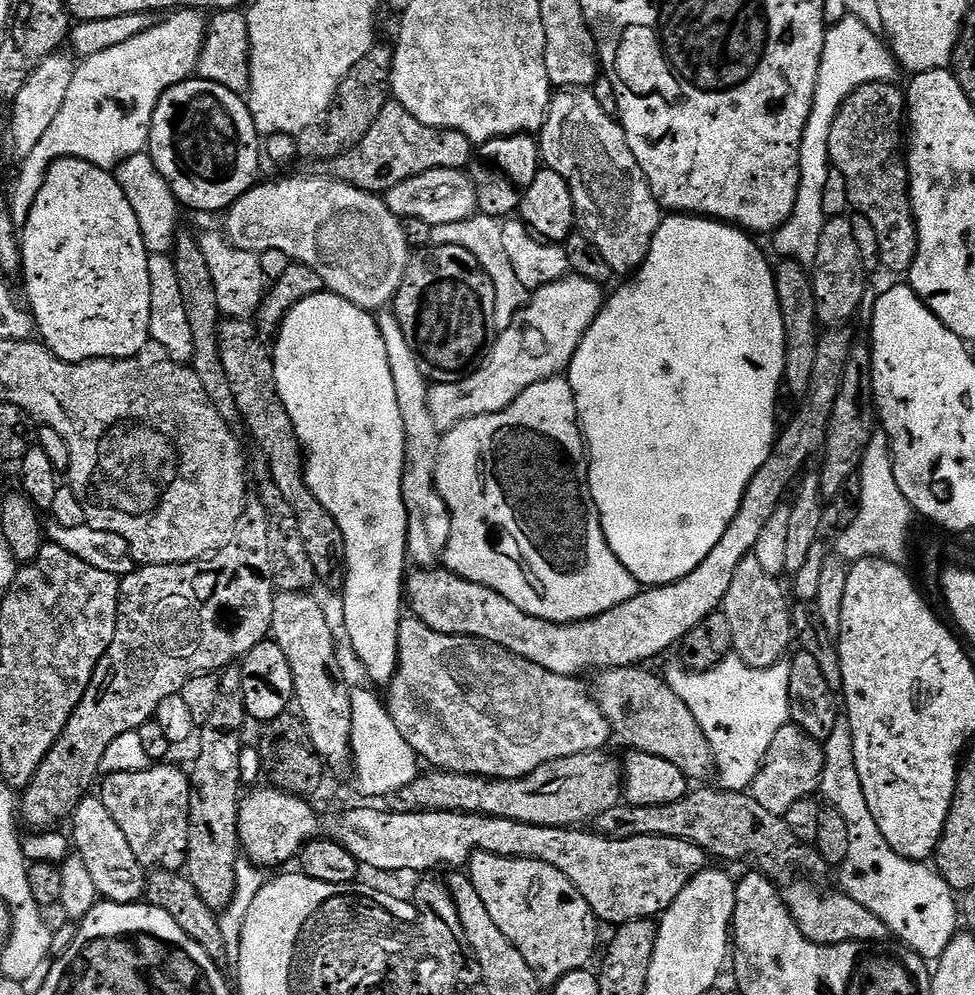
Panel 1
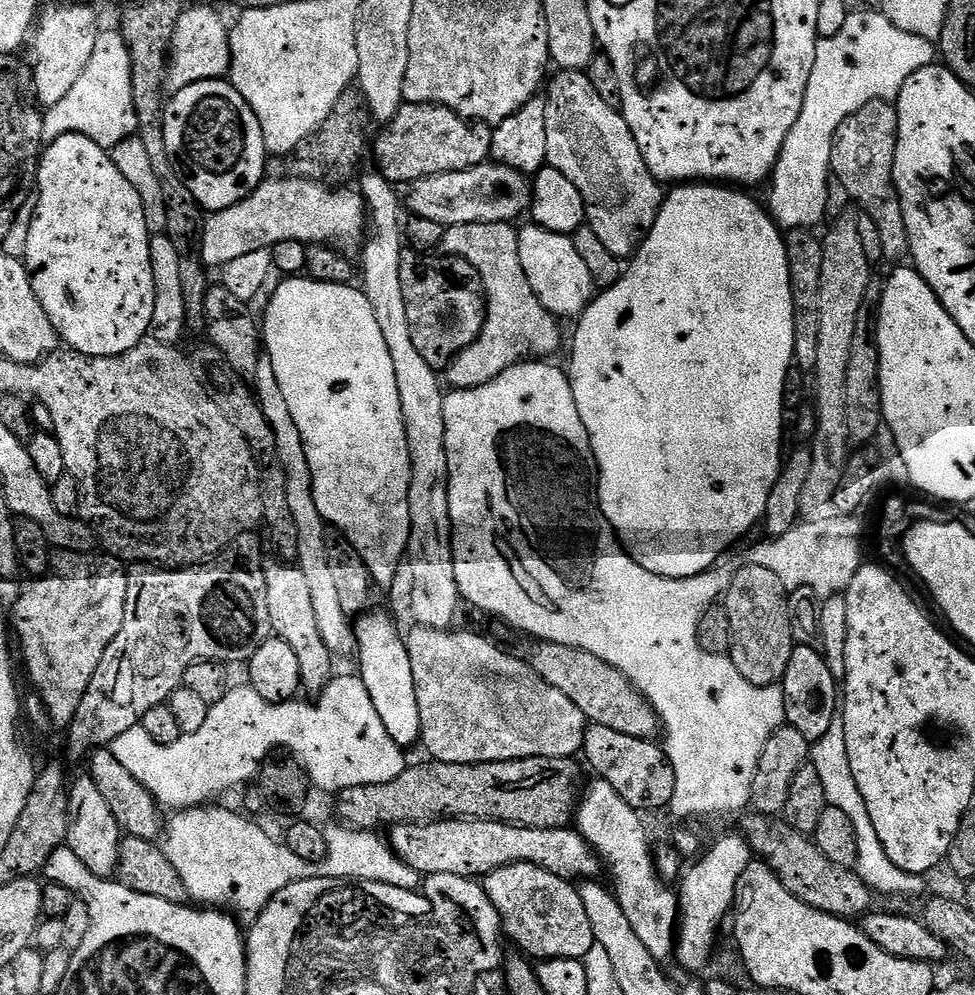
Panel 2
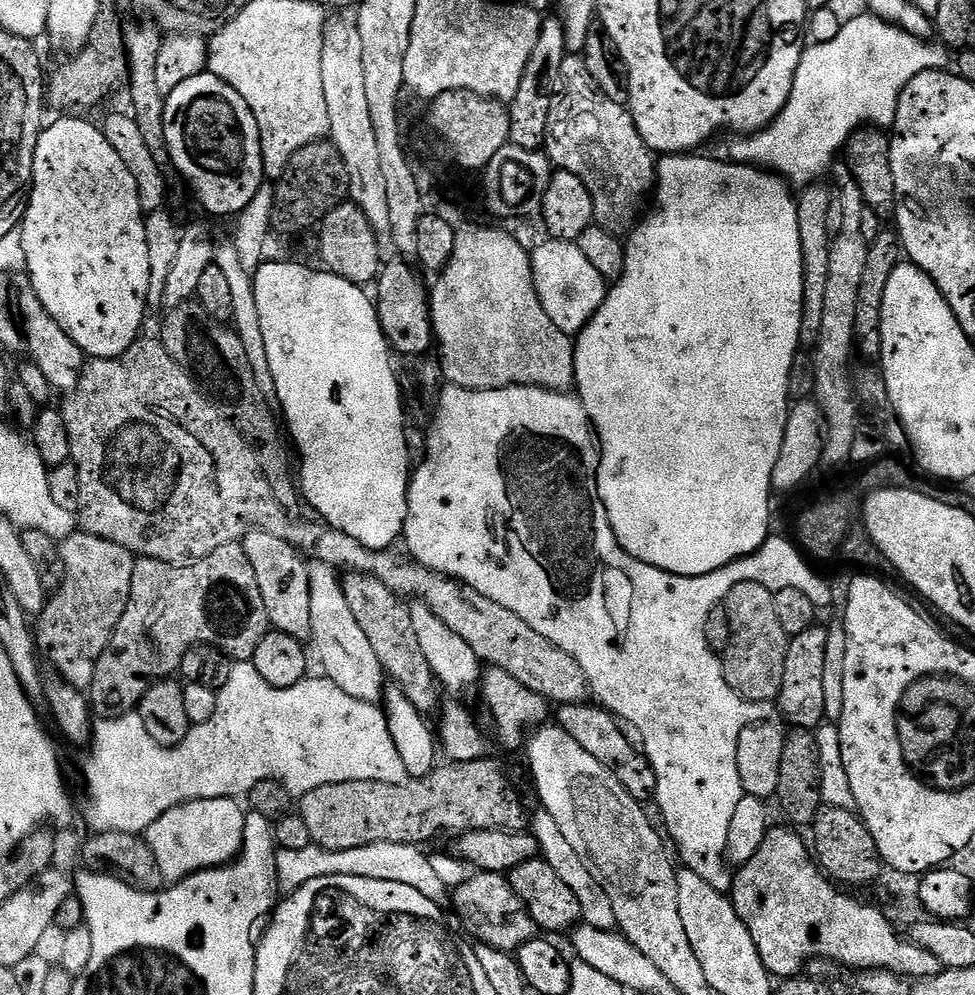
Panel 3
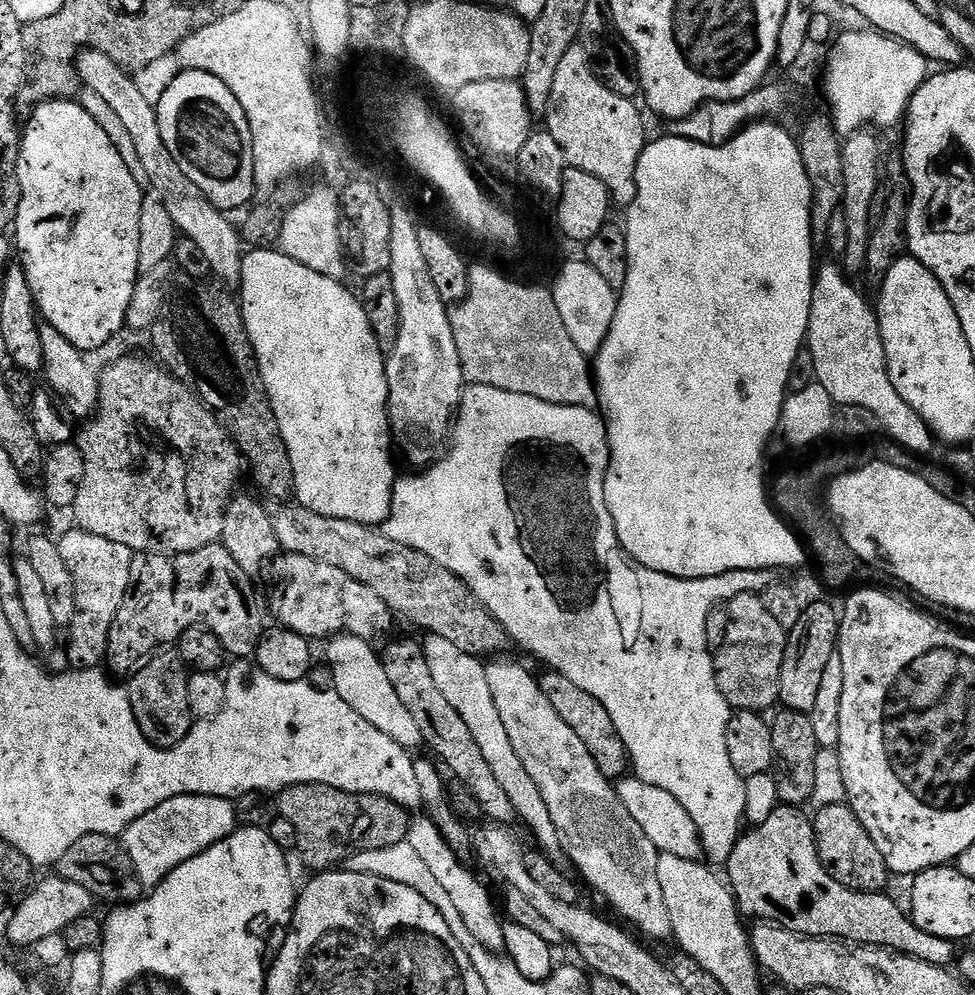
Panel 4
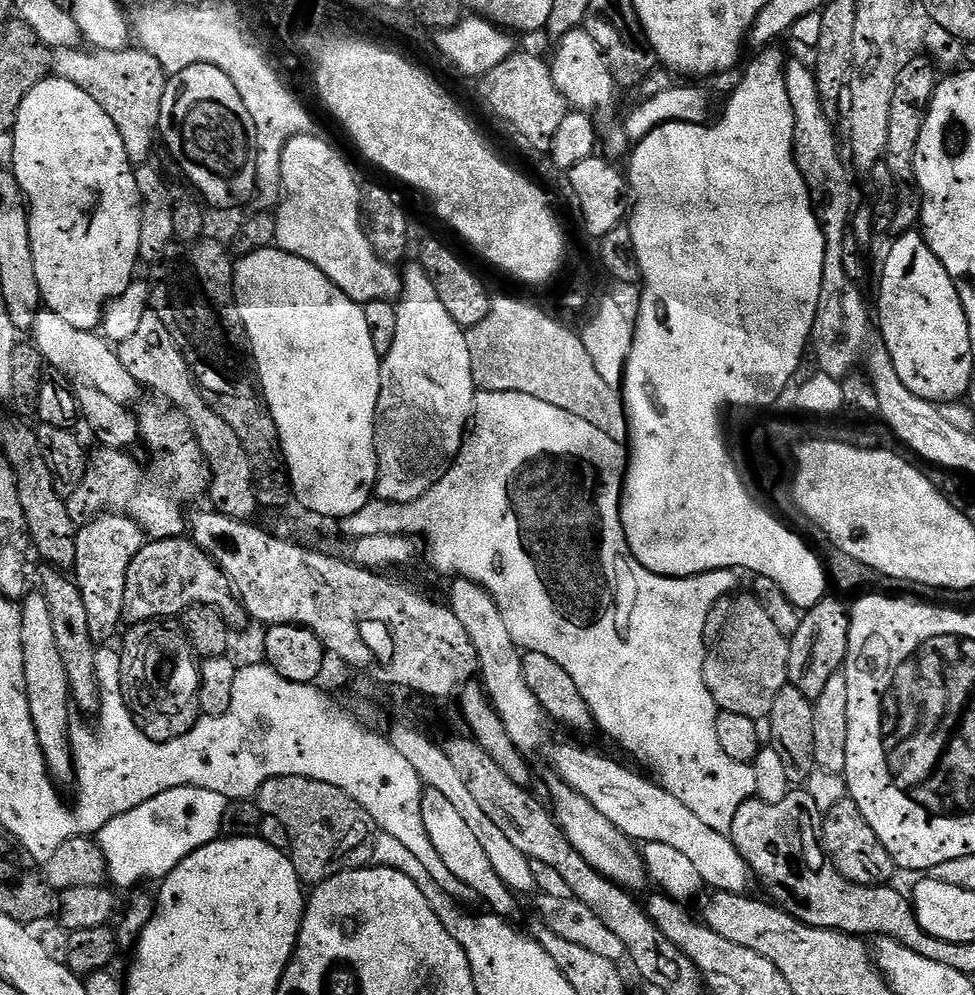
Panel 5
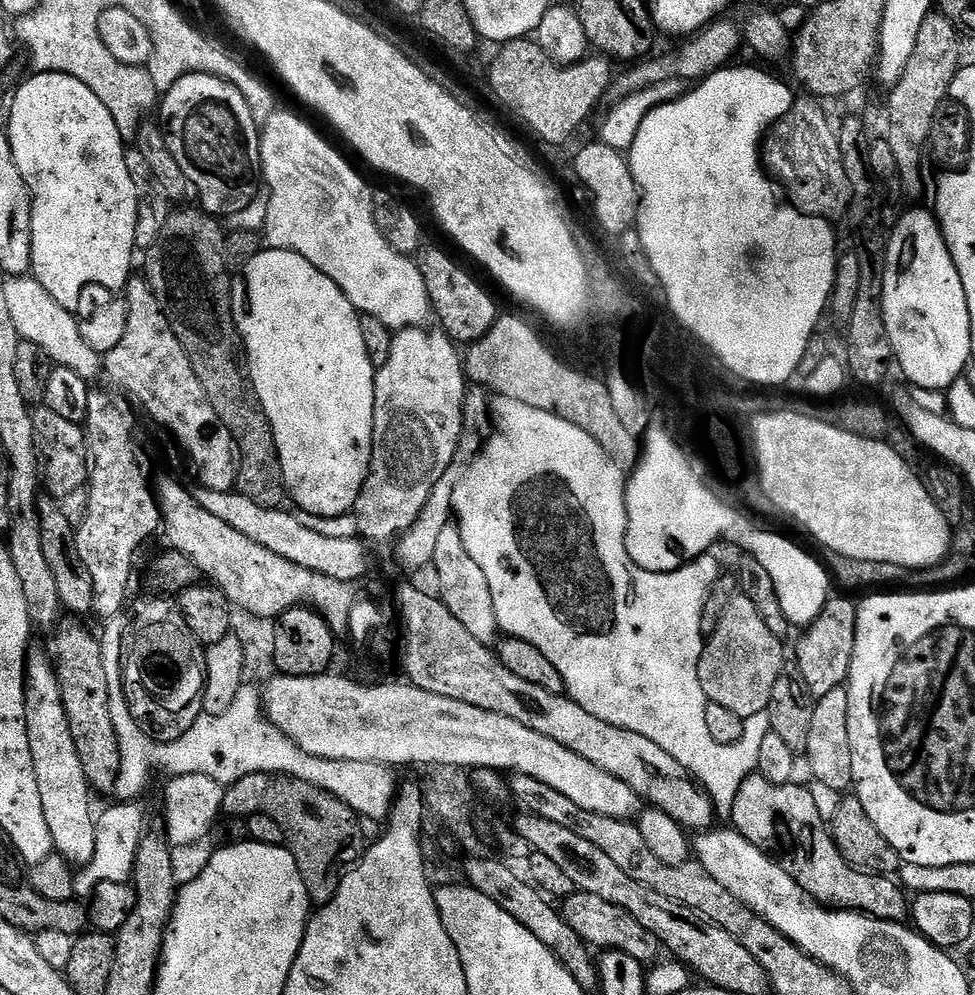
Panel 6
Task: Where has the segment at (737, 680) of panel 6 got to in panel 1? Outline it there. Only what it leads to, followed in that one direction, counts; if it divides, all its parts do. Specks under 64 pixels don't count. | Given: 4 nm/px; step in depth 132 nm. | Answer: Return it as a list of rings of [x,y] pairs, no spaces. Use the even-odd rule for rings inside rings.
[[[749,554],[742,558],[738,570],[734,570],[730,590],[726,590],[722,610],[730,621],[732,651],[739,663],[748,668],[769,668],[781,663],[789,655],[788,647],[794,644],[792,608],[783,590],[776,588],[776,584],[777,577],[766,574],[758,558]]]

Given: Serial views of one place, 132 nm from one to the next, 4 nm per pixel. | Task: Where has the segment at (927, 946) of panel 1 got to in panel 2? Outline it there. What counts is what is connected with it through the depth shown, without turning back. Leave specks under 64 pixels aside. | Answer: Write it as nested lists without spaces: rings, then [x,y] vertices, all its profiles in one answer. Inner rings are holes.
[[[837,714],[834,722],[830,722],[830,730],[822,734],[822,738],[814,741],[810,748],[810,762],[814,770],[818,770],[818,779],[826,790],[829,808],[844,811],[854,826],[854,834],[858,838],[858,858],[854,871],[860,875],[862,882],[870,886],[873,893],[884,896],[916,896],[924,888],[925,877],[915,872],[907,872],[894,862],[890,862],[890,854],[882,850],[882,842],[878,842],[878,834],[874,830],[874,822],[870,822],[870,814],[866,810],[866,801],[858,791],[858,782],[854,782],[854,770],[850,770],[850,754],[846,754],[846,720]]]

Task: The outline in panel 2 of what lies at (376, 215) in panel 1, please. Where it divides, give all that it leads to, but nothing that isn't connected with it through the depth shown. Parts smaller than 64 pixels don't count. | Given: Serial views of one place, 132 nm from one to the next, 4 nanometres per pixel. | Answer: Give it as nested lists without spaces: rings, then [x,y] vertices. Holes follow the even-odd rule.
[[[266,178],[247,198],[224,211],[211,213],[204,222],[199,256],[205,267],[223,268],[255,250],[270,250],[280,242],[326,244],[345,254],[359,253],[366,244],[368,210],[359,191],[328,187],[316,181]]]

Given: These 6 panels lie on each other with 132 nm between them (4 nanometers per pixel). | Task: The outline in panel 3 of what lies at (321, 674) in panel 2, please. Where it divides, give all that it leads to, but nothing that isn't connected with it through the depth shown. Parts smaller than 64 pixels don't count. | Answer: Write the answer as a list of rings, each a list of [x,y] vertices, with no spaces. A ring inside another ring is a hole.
[[[261,528],[247,532],[242,543],[246,558],[250,558],[250,566],[254,568],[254,578],[258,578],[258,590],[262,590],[269,625],[275,631],[290,634],[290,638],[295,640],[311,641],[310,582],[305,557],[290,546],[290,542],[274,538],[274,534],[266,534],[266,530]]]

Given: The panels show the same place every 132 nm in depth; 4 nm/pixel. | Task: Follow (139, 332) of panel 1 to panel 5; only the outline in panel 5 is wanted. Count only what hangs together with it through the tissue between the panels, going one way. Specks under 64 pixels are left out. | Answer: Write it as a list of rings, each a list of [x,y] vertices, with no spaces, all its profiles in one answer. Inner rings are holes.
[[[59,78],[44,79],[21,102],[16,114],[16,124],[11,128],[12,165],[11,171],[20,184],[20,191],[26,197],[28,209],[28,225],[30,226],[30,246],[34,254],[34,274],[38,274],[40,299],[46,305],[47,311],[58,314],[58,318],[66,318],[70,326],[83,332],[91,332],[101,327],[101,320],[105,317],[106,306],[116,297],[122,296],[125,290],[134,282],[132,276],[136,272],[136,264],[140,260],[139,239],[142,233],[142,203],[138,182],[135,180],[136,168],[131,158],[126,154],[126,146],[122,142],[122,134],[118,126],[114,126],[114,118],[106,114],[106,110],[98,102],[94,102],[92,95],[82,90],[74,82]]]

